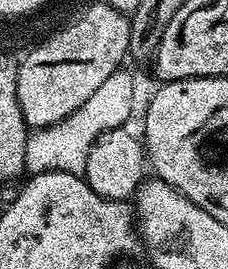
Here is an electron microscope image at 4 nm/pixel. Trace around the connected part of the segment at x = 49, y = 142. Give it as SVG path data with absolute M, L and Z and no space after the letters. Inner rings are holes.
M118 69L87 97L87 101L75 113L71 113L63 121L50 127L34 130L27 141L25 150L26 172L39 171L66 171L72 175L81 175L87 165L88 154L92 143L100 134L107 130L124 128L133 115L133 79L125 72Z

